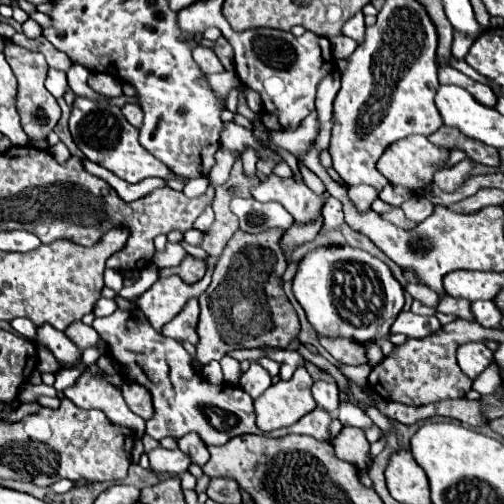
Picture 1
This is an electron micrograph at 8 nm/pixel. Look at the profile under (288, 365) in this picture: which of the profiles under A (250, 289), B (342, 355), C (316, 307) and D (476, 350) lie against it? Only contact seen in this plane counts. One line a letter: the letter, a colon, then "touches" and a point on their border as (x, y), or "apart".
A: touches (273, 346)
B: apart
C: apart
D: apart

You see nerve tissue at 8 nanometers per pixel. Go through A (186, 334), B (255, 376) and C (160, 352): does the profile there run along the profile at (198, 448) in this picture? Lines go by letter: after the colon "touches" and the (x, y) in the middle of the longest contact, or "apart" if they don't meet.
A: apart
B: apart
C: touches (196, 434)

